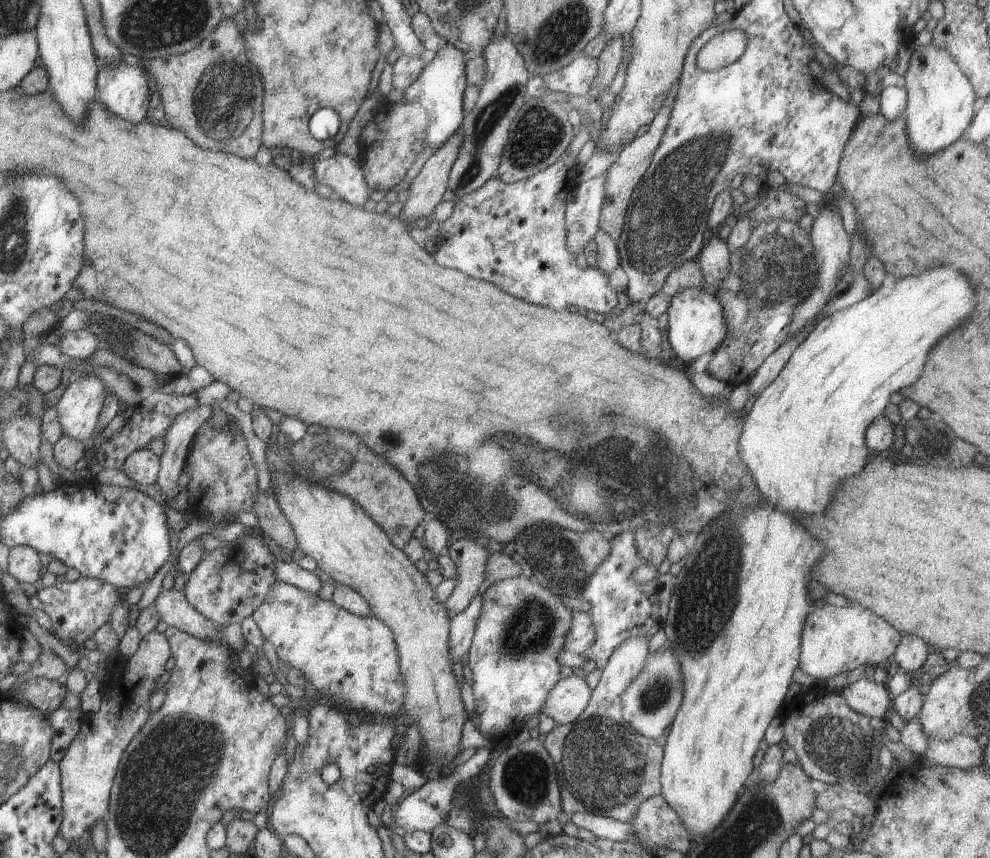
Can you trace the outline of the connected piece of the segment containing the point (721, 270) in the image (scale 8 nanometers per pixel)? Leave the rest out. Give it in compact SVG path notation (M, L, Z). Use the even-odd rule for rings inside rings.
M715 236L706 240L706 244L697 256L696 262L704 274L707 285L720 287L729 274L730 250L726 241Z

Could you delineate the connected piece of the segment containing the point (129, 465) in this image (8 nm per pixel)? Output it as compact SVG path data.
M147 448L130 454L122 470L132 481L142 485L154 485L158 481L160 468L161 456Z

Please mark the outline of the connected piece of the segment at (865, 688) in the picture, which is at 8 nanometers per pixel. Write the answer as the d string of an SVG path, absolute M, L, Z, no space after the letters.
M873 679L844 683L841 696L852 710L870 718L886 720L886 715L893 706L893 696L889 688Z

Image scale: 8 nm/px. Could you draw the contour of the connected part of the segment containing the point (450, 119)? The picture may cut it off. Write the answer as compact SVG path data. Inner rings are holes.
M451 45L445 46L441 46L442 49L426 64L420 77L405 88L403 97L408 103L419 103L425 109L429 117L425 128L425 148L430 148L432 153L463 127L463 95L467 87L465 53Z

